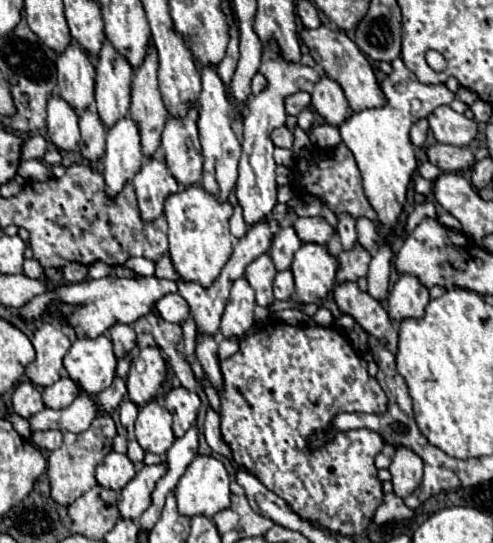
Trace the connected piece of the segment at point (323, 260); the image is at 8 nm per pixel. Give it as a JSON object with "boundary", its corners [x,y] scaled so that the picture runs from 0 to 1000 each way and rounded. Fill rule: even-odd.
{"boundary":[[[613,448],[592,481],[604,558],[649,558],[677,529],[690,484],[657,451]]]}

